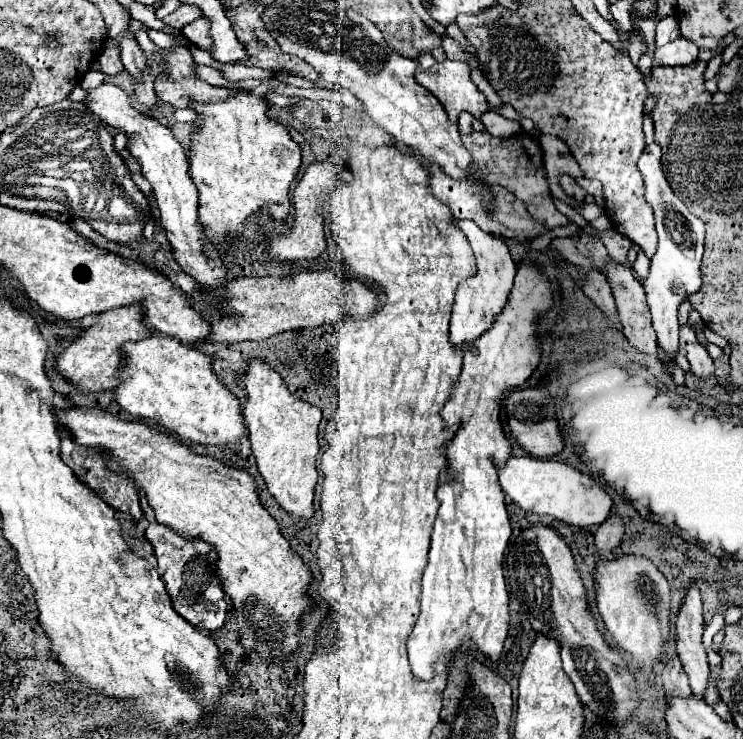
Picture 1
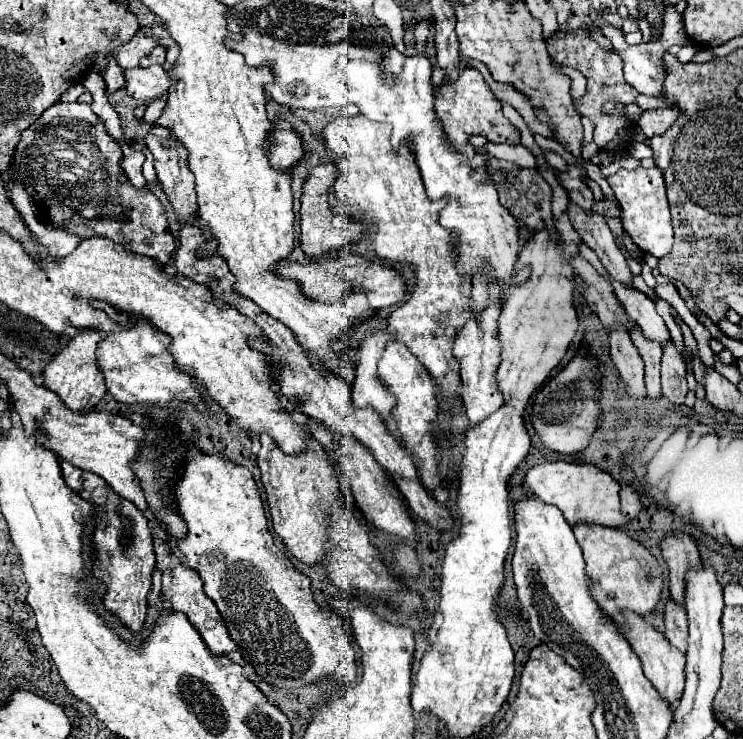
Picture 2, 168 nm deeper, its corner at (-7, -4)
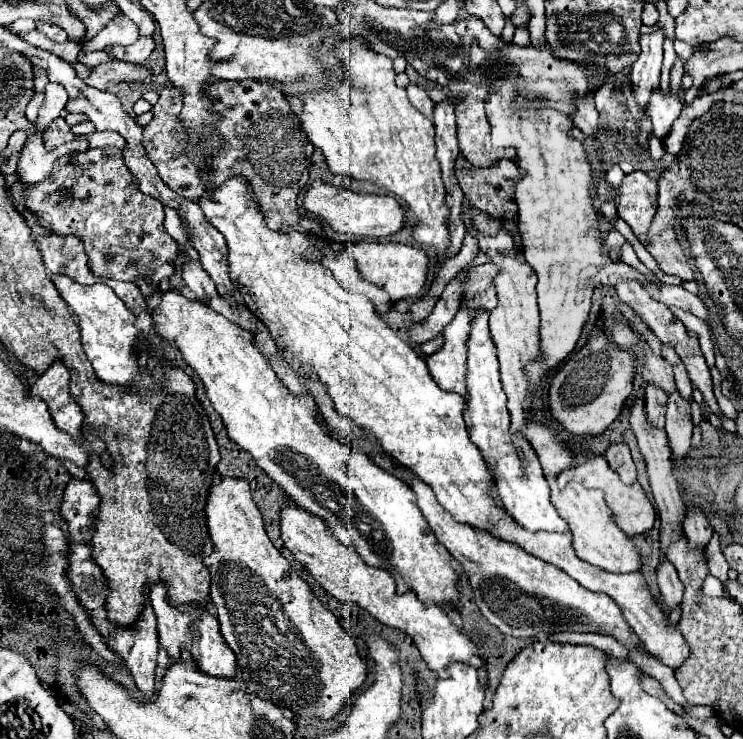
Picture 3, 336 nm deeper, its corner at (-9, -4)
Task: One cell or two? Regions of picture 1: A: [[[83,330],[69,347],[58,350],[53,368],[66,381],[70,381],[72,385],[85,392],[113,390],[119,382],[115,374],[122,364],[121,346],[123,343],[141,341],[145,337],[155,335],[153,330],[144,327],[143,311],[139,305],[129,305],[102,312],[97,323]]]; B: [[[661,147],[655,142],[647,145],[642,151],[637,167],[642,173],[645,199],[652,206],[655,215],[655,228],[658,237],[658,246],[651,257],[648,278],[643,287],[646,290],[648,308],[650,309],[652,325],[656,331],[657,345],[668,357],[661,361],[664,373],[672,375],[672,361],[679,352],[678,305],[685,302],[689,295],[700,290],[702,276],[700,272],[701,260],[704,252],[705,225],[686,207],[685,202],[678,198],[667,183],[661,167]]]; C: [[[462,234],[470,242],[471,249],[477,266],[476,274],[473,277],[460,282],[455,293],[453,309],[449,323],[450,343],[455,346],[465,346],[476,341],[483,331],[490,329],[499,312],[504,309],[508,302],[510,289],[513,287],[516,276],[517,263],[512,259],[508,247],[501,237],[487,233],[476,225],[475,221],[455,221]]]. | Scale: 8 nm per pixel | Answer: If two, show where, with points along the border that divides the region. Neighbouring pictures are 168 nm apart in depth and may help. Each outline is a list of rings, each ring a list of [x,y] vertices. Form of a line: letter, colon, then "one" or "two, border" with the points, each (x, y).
A: one
B: one
C: one

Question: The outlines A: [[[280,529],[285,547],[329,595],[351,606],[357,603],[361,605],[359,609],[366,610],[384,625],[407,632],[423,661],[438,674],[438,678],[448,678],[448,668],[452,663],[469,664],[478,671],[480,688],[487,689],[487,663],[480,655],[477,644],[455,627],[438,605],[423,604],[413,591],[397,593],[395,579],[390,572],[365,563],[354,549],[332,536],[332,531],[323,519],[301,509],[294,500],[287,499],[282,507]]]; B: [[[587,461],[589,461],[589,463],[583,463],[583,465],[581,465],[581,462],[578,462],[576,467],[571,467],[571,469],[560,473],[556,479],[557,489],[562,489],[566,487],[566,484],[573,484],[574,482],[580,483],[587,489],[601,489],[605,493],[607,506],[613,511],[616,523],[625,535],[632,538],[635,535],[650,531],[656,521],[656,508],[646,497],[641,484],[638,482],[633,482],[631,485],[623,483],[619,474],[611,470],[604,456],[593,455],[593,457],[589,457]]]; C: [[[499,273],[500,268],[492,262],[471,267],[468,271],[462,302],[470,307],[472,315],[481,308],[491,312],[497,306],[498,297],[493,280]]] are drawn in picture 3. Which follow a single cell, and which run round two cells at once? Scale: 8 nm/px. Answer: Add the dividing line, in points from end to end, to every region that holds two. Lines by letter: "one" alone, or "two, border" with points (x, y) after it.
A: one
B: one
C: one

